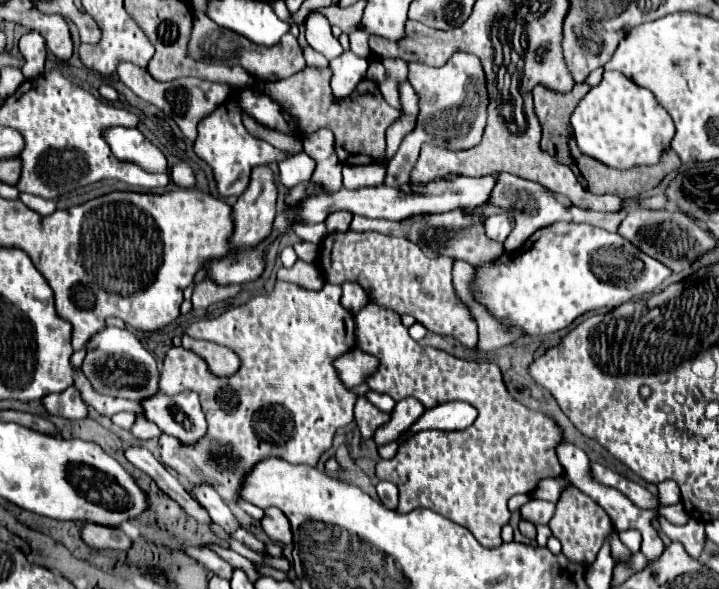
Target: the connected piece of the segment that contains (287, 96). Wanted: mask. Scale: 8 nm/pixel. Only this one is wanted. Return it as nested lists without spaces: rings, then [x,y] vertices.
[[[308,65],[288,79],[267,83],[265,92],[296,119],[298,133],[302,137],[308,137],[318,129],[330,129],[334,133],[336,154],[346,151],[340,155],[342,163],[344,157],[348,165],[386,163],[386,130],[402,117],[402,111],[390,107],[384,101],[378,83],[368,79],[362,79],[352,95],[336,99],[330,86],[331,76],[330,67],[320,69]]]

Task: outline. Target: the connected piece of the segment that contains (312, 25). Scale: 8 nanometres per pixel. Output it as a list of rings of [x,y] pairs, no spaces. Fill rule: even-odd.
[[[314,11],[306,17],[304,21],[304,31],[306,31],[306,41],[312,49],[320,51],[328,61],[332,61],[334,57],[342,55],[342,45],[340,41],[332,35],[332,27],[330,27],[330,21]]]

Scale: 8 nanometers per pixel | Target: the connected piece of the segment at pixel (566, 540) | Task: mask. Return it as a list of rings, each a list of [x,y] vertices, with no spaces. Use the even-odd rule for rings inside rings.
[[[568,485],[568,489],[564,489],[564,493],[560,495],[560,501],[556,503],[554,521],[550,521],[550,529],[552,529],[552,535],[562,543],[562,553],[568,557],[568,561],[576,561],[586,567],[592,565],[604,541],[610,543],[610,555],[614,563],[628,563],[632,557],[630,549],[626,549],[624,543],[620,541],[618,531],[614,529],[606,511],[572,485]]]

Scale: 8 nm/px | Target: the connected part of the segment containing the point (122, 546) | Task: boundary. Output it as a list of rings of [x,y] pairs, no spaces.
[[[88,523],[82,527],[80,537],[90,549],[114,549],[114,551],[130,549],[130,539],[122,533],[122,529]]]

